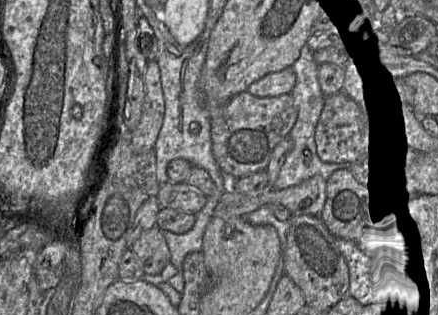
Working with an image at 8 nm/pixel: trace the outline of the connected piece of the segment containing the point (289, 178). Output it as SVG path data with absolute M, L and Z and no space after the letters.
M305 44L301 49L299 57L291 66L296 74L296 83L291 91L291 95L294 99L294 105L297 109L298 115L296 123L289 133L289 137L293 142L293 148L281 168L277 180L272 186L275 190L282 190L298 185L314 175L320 175L325 180L328 180L335 170L342 168L349 169L350 166L348 163L323 162L317 154L315 130L325 106L327 96L325 96L321 90L318 78L319 65L314 60L313 53L314 51Z

